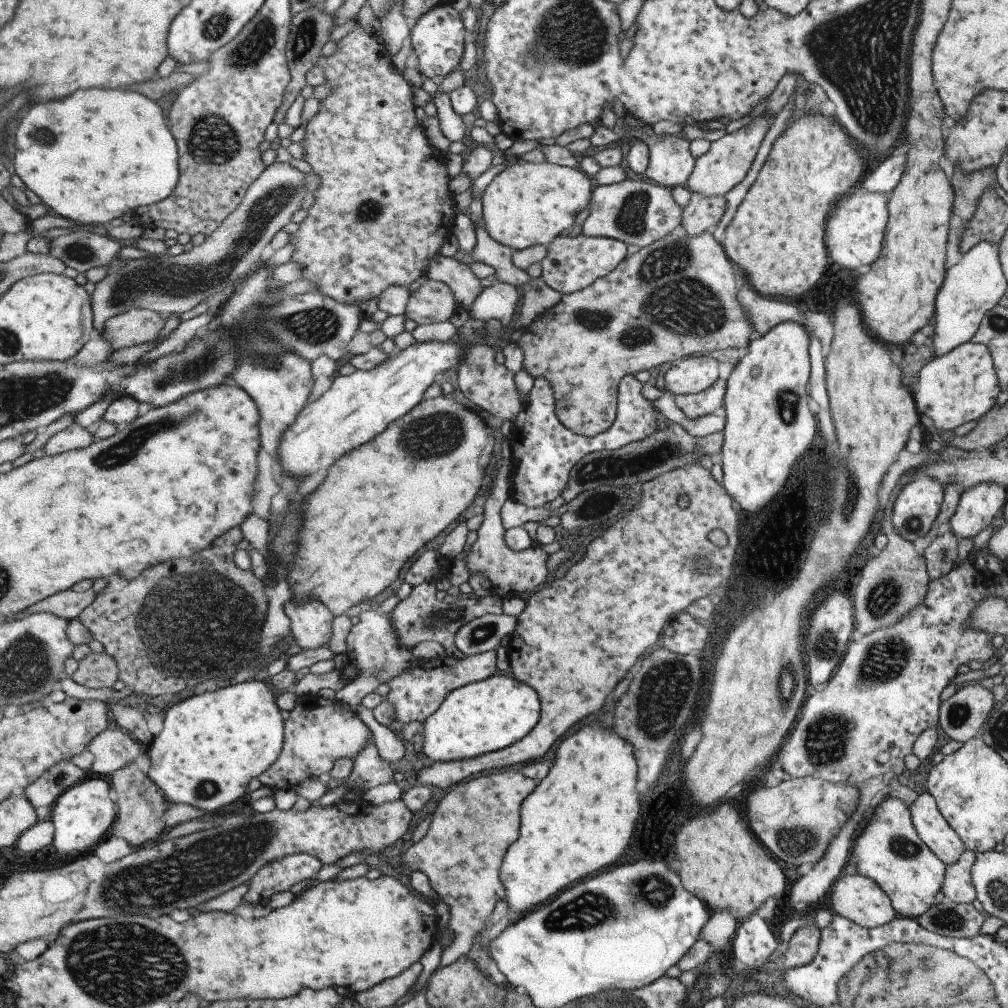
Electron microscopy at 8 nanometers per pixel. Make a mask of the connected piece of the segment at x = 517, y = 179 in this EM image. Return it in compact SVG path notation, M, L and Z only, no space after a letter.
M547 160L543 164L515 164L495 176L483 192L483 220L489 234L513 250L523 250L537 244L547 248L553 238L567 230L575 216L589 206L589 190L589 178L575 168L557 166Z

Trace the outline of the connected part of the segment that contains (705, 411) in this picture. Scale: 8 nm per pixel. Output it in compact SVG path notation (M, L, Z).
M717 380L711 388L707 388L701 394L691 394L691 396L673 396L677 408L689 418L689 420L699 420L703 416L711 416L715 412L721 412L723 398L725 398L725 386L727 382Z

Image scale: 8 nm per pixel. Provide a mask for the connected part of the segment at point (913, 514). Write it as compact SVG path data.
M925 474L903 484L893 502L891 526L903 540L913 542L927 534L937 520L943 502L943 486Z

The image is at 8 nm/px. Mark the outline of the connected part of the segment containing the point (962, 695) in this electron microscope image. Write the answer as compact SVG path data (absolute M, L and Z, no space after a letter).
M977 684L959 688L955 694L941 700L937 726L951 740L965 744L981 734L981 728L995 706L997 704L993 702L991 690L985 690Z

